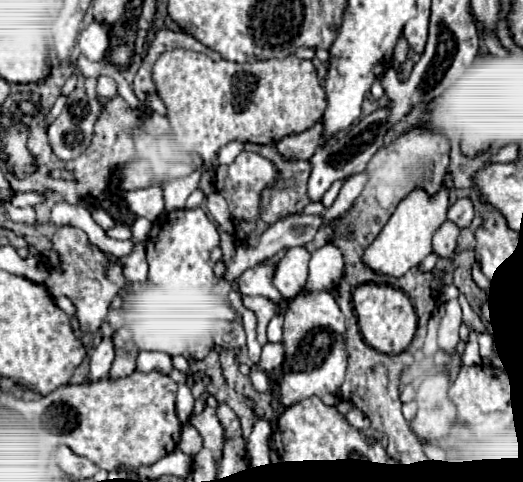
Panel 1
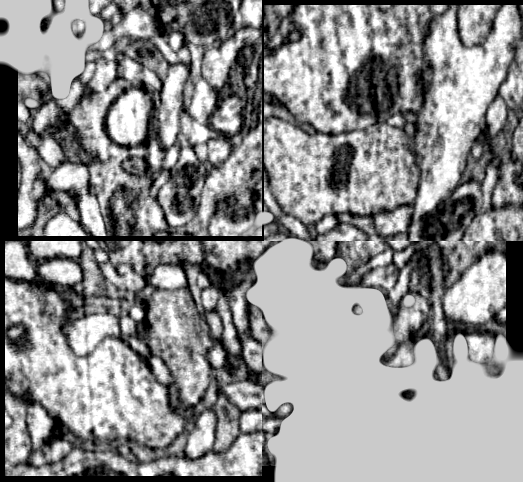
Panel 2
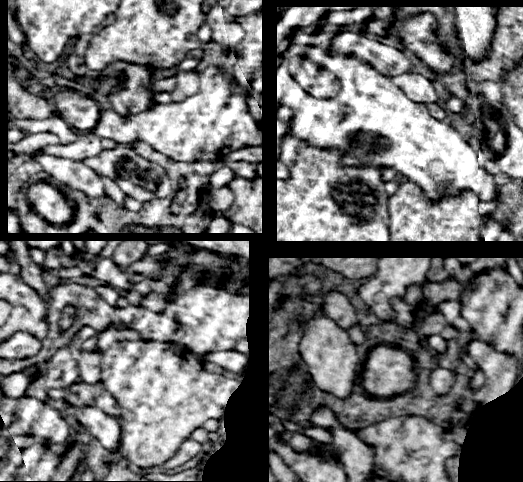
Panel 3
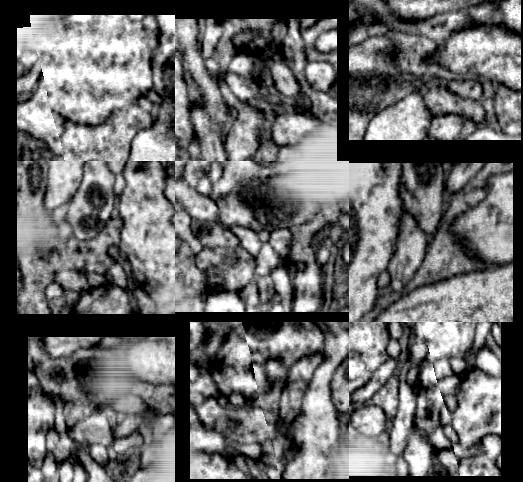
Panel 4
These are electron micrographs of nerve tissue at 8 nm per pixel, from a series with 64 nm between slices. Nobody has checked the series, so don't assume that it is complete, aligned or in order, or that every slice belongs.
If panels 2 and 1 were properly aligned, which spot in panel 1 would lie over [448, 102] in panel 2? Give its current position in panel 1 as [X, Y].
[354, 36]

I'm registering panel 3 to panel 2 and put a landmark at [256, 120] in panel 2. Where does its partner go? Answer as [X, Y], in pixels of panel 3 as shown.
[91, 82]

